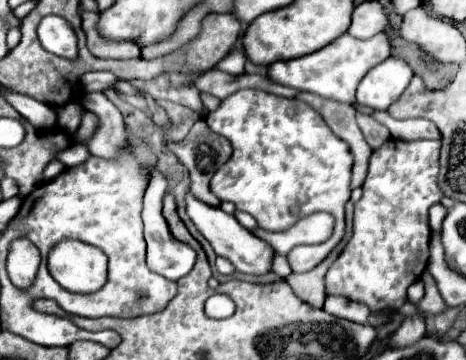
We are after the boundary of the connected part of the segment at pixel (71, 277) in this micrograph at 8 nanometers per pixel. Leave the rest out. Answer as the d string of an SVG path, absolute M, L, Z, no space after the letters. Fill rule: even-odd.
M78 240L56 244L48 254L52 278L70 292L96 292L106 284L106 256Z

